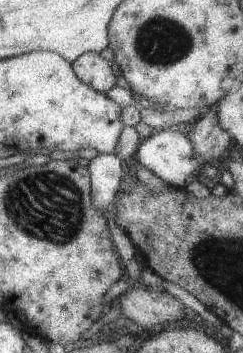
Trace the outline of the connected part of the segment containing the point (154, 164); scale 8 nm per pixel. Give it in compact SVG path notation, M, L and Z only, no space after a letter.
M171 129L153 132L149 137L143 139L135 155L139 164L153 171L167 184L177 189L185 189L189 184L188 176L198 173L199 168L205 164L194 151L188 136Z

